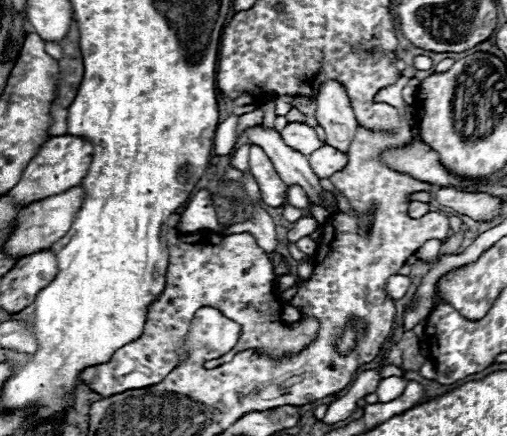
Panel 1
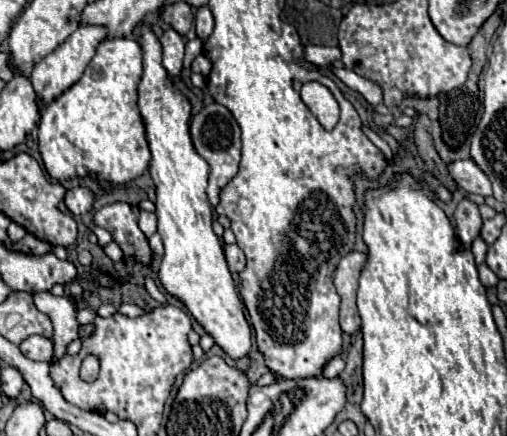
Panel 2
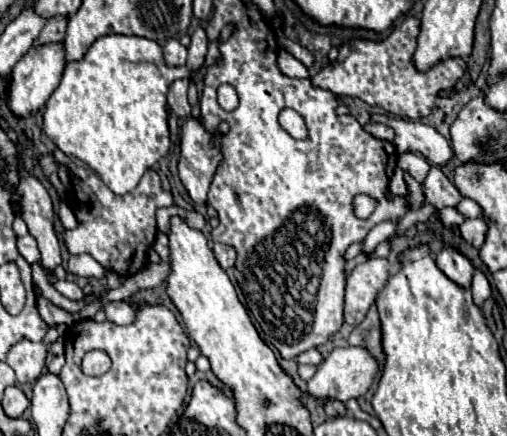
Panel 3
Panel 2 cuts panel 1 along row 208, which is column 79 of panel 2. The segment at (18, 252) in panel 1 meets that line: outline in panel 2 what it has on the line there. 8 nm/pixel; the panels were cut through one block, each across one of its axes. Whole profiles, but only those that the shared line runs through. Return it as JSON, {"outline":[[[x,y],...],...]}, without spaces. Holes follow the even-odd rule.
{"outline":[[[80,22],[80,26],[78,26],[76,32],[72,32],[54,52],[50,52],[46,58],[42,58],[40,62],[36,62],[30,80],[34,84],[34,90],[36,90],[38,98],[44,100],[46,104],[50,104],[66,88],[70,88],[72,84],[76,84],[80,80],[82,72],[86,70],[88,62],[92,60],[98,44],[106,38],[106,34],[108,34],[106,26],[94,26],[94,24],[82,24]]]}

